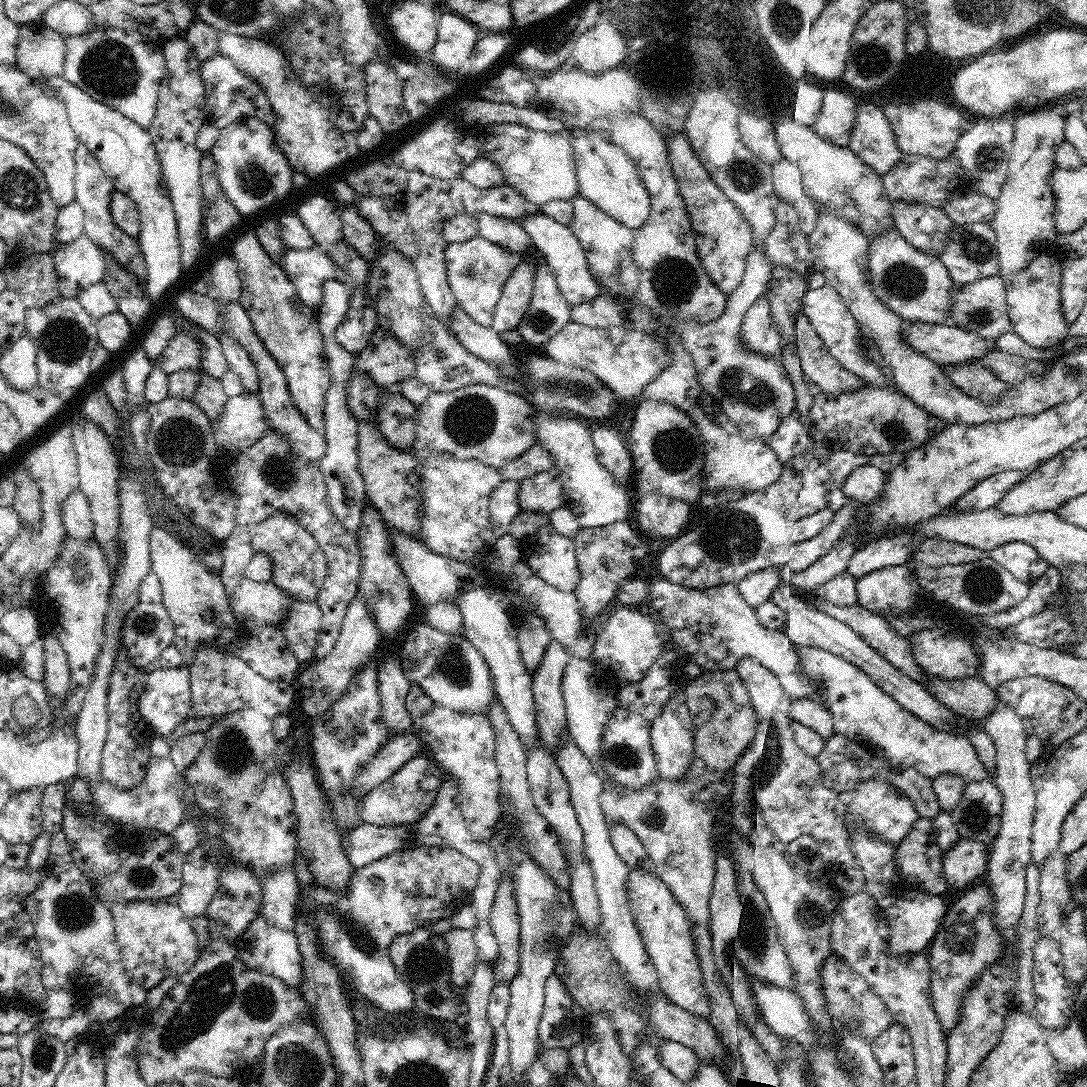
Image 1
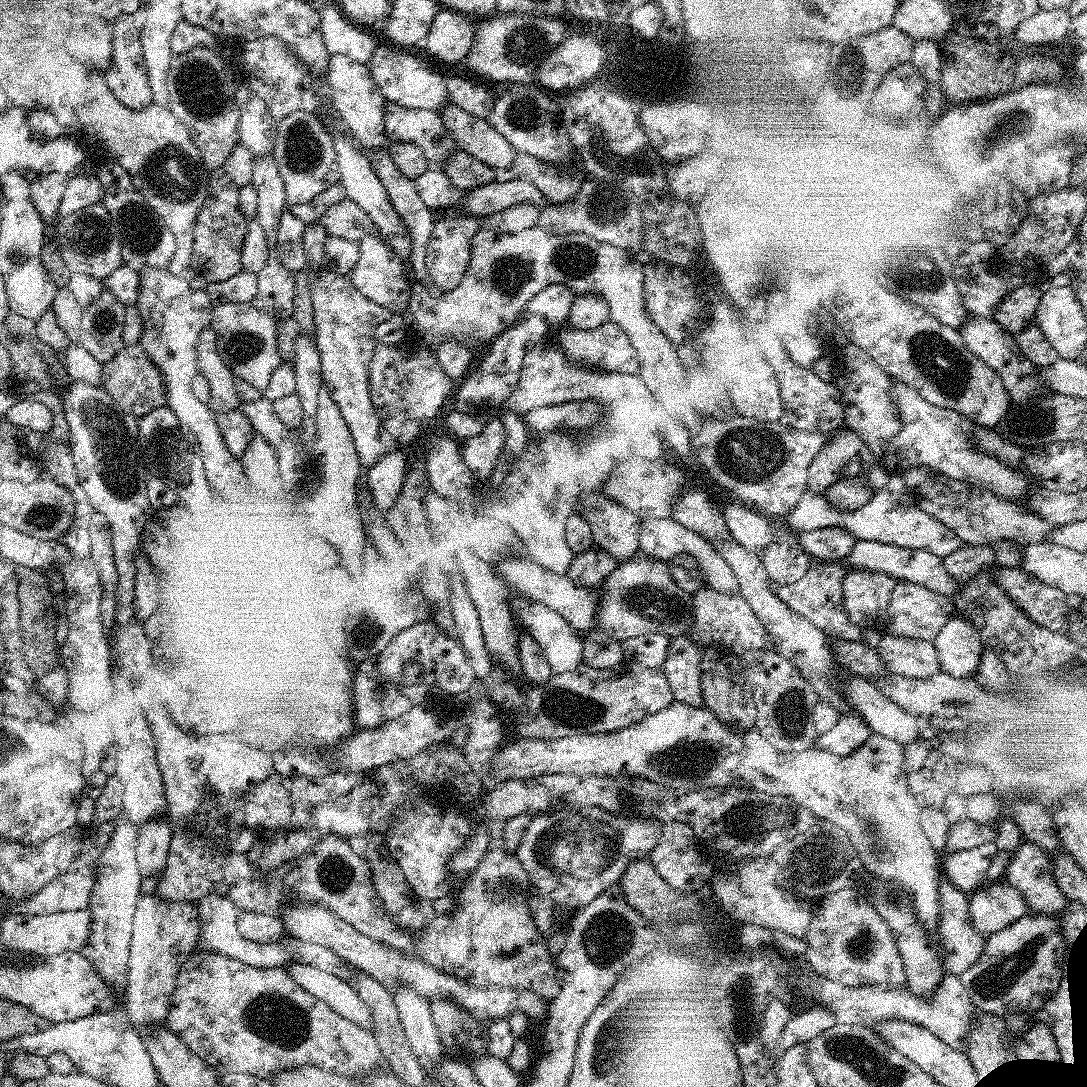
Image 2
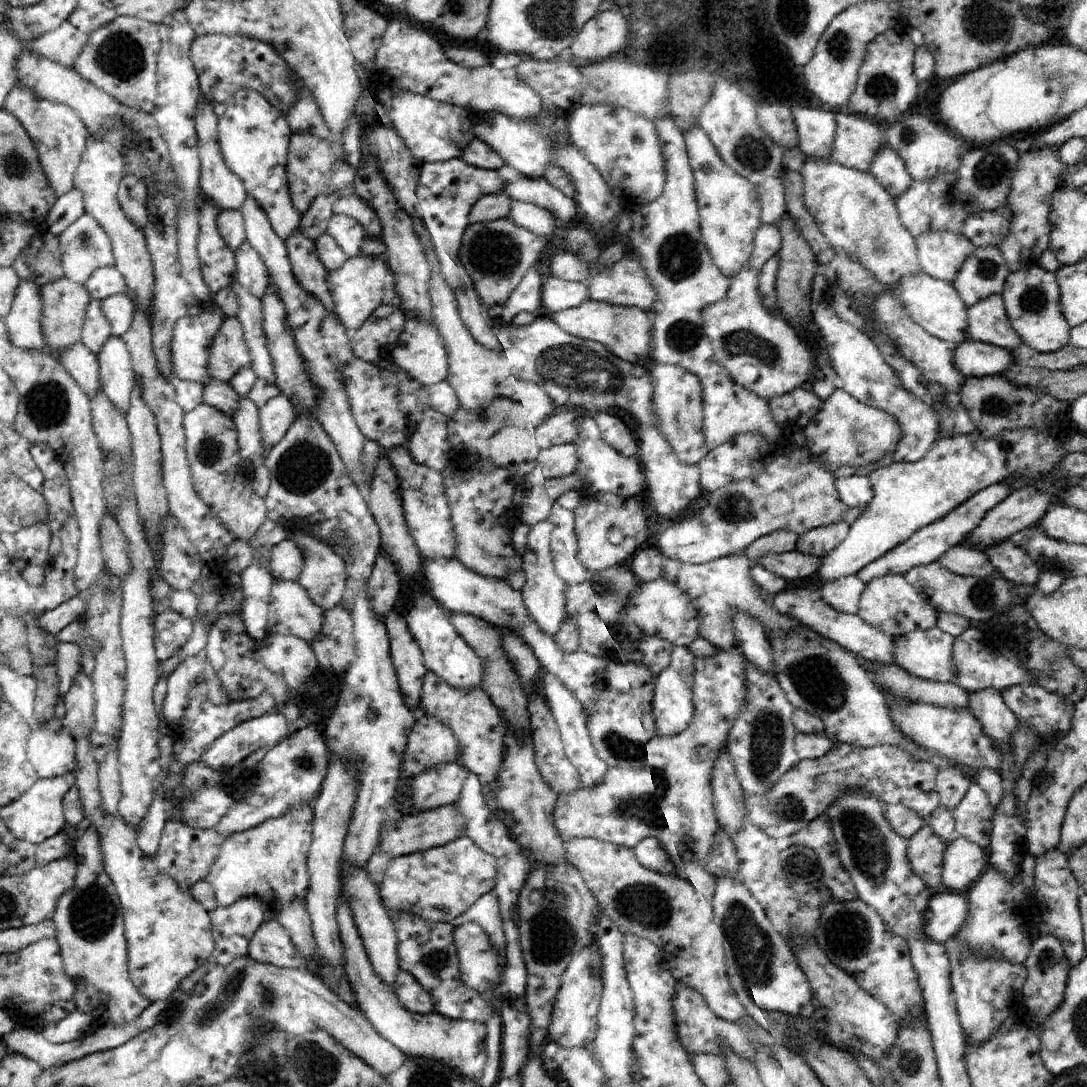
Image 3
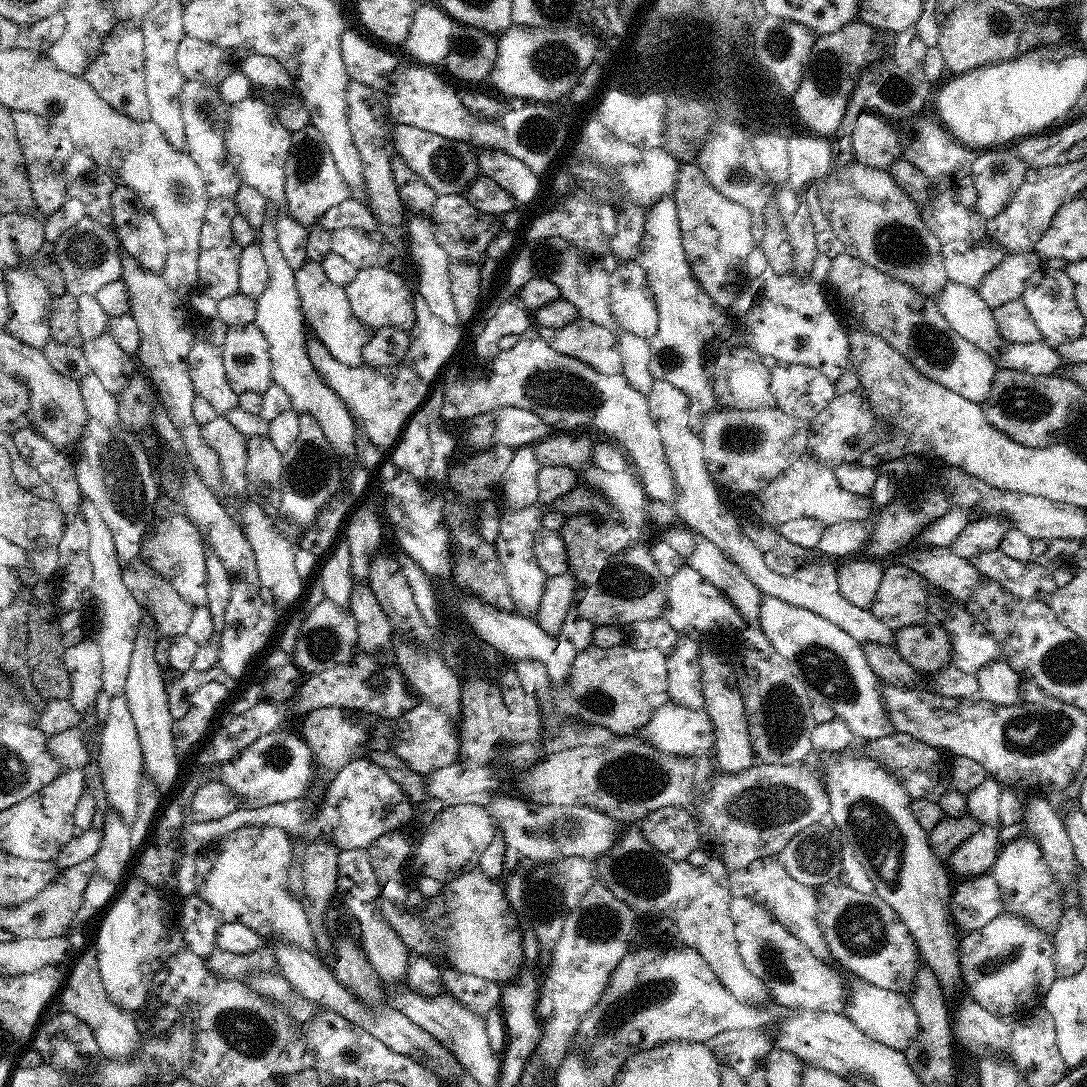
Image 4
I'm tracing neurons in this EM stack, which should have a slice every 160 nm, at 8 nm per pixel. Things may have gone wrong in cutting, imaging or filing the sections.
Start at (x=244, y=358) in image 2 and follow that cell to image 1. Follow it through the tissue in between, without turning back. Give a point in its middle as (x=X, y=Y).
(x=184, y=354)

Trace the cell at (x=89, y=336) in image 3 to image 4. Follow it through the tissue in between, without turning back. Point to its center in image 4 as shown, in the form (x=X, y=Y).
(x=93, y=320)

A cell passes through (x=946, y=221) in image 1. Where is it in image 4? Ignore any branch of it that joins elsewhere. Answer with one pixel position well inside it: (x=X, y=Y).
(x=966, y=263)

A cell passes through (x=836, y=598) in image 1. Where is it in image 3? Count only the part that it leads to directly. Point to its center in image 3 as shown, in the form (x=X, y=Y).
(x=845, y=594)

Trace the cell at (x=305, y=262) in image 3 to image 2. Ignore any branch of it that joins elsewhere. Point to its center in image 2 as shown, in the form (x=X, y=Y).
(x=345, y=323)

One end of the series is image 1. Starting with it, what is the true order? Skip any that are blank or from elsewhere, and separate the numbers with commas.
1, 3, 4, 2

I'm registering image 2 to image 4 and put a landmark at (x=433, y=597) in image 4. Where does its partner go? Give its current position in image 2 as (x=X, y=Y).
(x=460, y=583)

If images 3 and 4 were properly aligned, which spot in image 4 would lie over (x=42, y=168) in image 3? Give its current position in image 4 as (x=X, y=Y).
(x=33, y=175)

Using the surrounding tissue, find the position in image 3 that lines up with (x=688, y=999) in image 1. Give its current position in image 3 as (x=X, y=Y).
(x=696, y=992)

